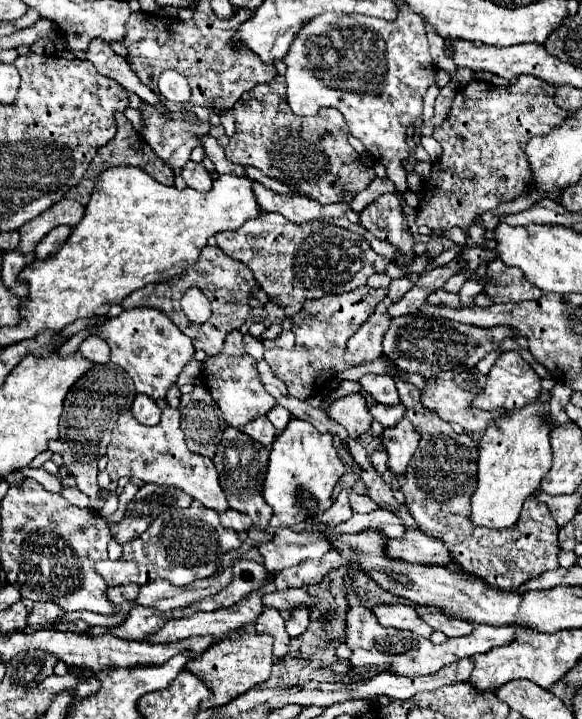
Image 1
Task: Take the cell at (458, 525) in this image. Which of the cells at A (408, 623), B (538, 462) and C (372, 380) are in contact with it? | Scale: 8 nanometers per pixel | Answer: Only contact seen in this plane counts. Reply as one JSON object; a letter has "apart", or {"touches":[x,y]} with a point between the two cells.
{"A":"apart","B":{"touches":[473,493]},"C":{"touches":[397,389]}}

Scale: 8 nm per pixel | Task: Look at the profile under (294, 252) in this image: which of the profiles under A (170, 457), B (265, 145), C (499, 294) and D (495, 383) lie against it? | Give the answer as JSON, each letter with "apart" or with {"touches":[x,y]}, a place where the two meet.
{"A":"apart","B":"apart","C":"apart","D":"apart"}

